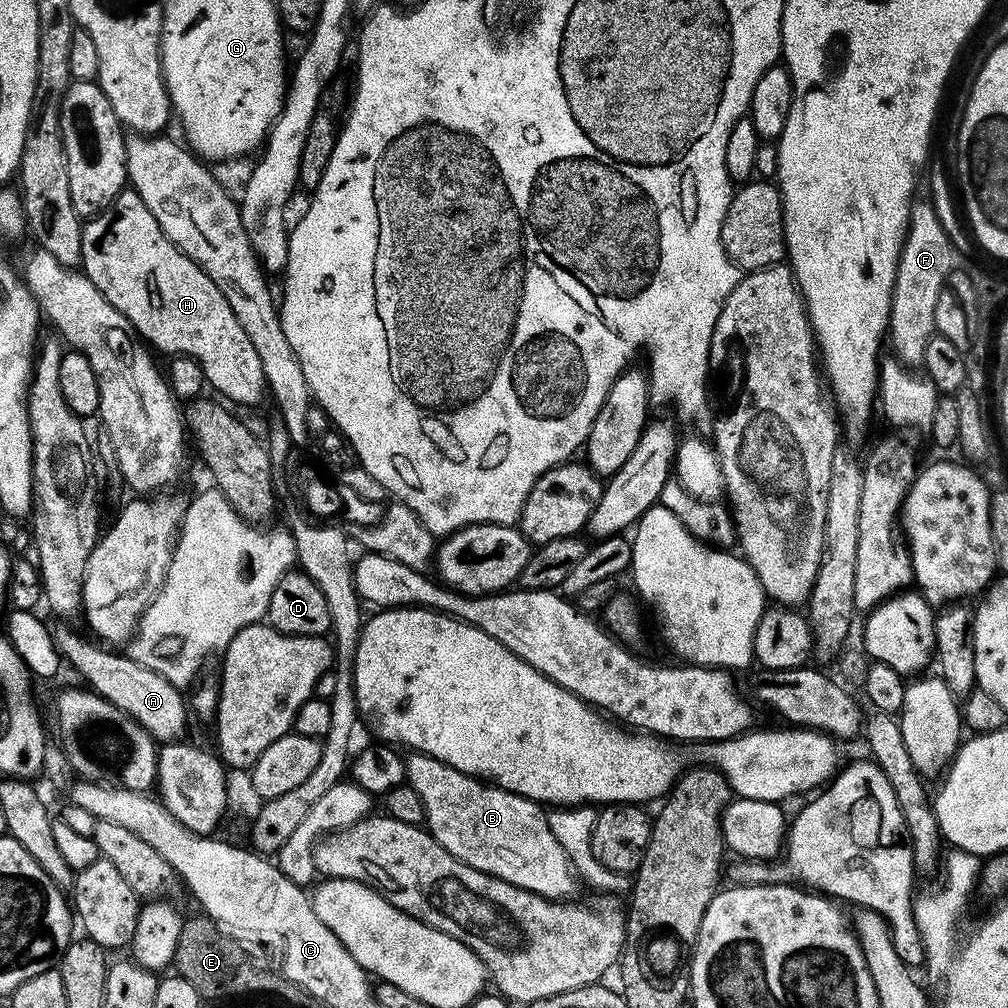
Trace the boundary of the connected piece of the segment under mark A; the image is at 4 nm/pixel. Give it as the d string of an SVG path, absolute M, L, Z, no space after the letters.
M67 623L53 627L54 642L61 657L72 664L93 691L130 714L159 743L173 743L183 737L190 712L185 695L178 688L166 677L133 660L131 655L114 654L115 651L90 643L64 624Z

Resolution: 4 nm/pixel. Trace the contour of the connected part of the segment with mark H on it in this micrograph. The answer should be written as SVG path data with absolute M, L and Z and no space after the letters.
M120 192L109 208L83 221L80 264L106 302L121 312L140 339L157 353L193 356L204 367L205 381L211 387L213 384L225 401L233 400L228 401L233 405L256 404L265 398L258 350L246 338L238 318L234 318L230 302L222 298L222 290L214 286L212 279L166 238L162 226L146 210L146 202L137 192Z

